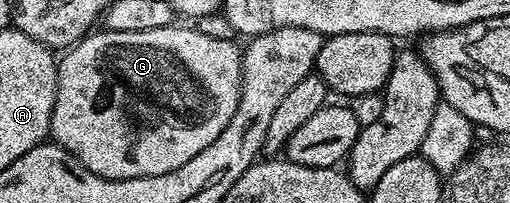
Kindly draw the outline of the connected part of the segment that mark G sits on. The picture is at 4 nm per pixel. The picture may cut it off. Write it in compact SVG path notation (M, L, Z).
M172 26L170 28L158 28L157 30L133 30L132 32L95 30L84 36L83 39L78 40L77 43L72 44L70 48L62 53L61 59L58 61L57 98L53 102L49 136L54 143L59 144L69 154L73 154L73 158L77 158L77 162L81 162L81 166L85 166L85 170L93 170L93 174L97 174L101 178L109 178L110 180L128 180L129 178L145 178L146 176L169 174L173 170L177 170L177 166L185 166L185 162L189 162L189 158L197 158L197 154L201 154L201 150L205 150L205 146L212 144L223 133L225 126L229 126L229 118L233 118L233 114L237 112L237 102L241 98L241 86L243 85L243 53L240 45L235 45L236 41L234 39L222 40L221 38L209 38L209 34L201 34L198 27L195 26L187 26L191 28L179 27Z

